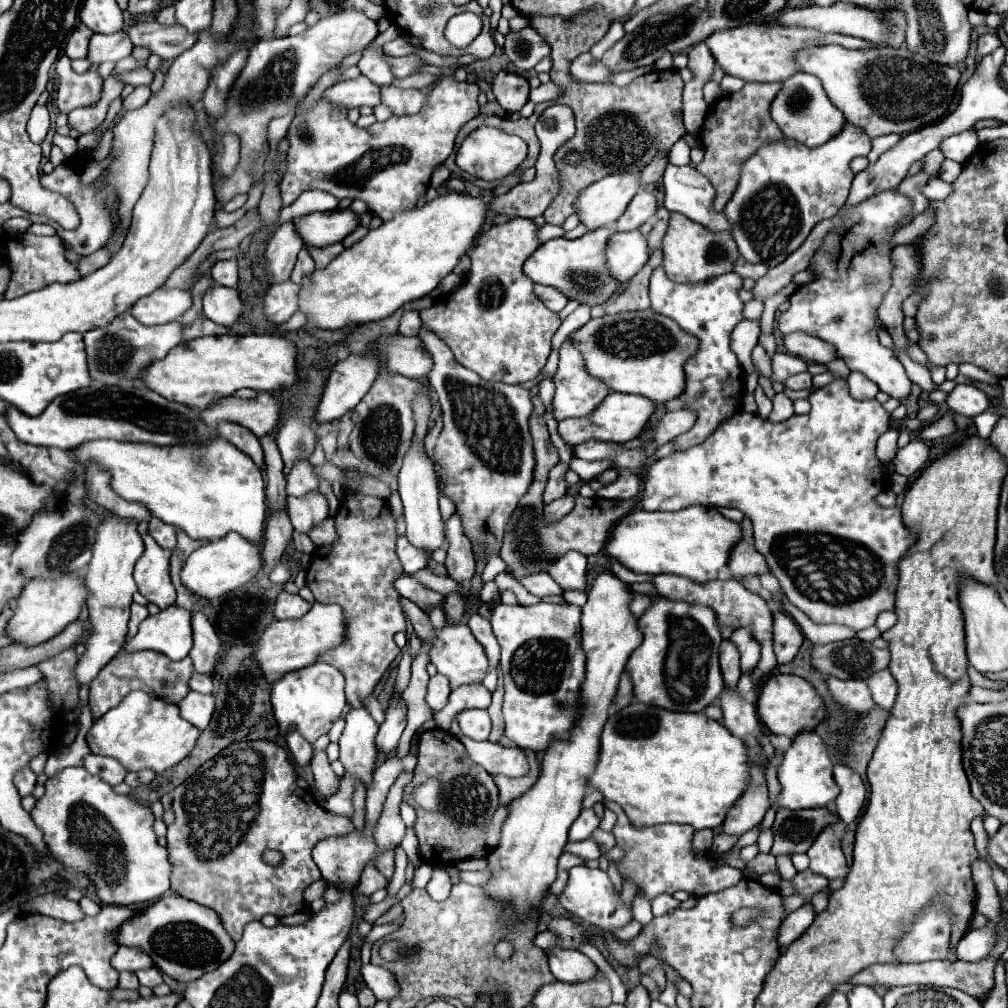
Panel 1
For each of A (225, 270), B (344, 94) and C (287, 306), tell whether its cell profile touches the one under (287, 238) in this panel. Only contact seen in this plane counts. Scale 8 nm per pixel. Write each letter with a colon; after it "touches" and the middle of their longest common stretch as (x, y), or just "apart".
A: apart
B: apart
C: touches (280, 281)

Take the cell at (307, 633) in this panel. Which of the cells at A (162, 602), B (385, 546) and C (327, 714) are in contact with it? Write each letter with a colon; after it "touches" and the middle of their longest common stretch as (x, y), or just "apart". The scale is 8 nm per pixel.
A: apart
B: touches (343, 623)
C: touches (294, 670)

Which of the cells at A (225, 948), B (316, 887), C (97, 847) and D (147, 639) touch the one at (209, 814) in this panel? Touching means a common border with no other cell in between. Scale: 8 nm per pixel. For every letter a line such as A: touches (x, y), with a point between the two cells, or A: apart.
A: touches (211, 909)
B: touches (306, 887)
C: touches (171, 868)
D: apart

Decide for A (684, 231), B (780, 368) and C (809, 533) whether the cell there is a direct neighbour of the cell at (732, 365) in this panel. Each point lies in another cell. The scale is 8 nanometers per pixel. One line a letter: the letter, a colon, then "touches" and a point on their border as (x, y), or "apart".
A: touches (692, 283)
B: apart
C: touches (709, 434)

